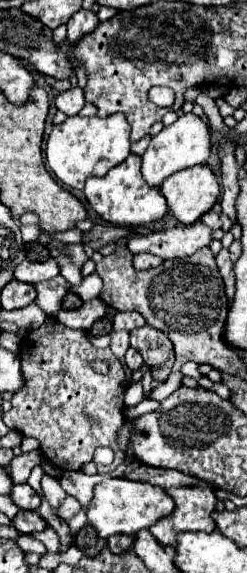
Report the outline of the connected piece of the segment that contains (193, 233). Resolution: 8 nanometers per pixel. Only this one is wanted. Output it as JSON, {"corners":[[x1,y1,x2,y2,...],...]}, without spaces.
{"corners":[[195,222,193,226,177,226,149,236,129,238,127,248,131,250,131,254,151,252,163,260,175,260,195,254,195,250,209,246,209,242,211,230,207,230,207,226,203,226,201,222]]}

